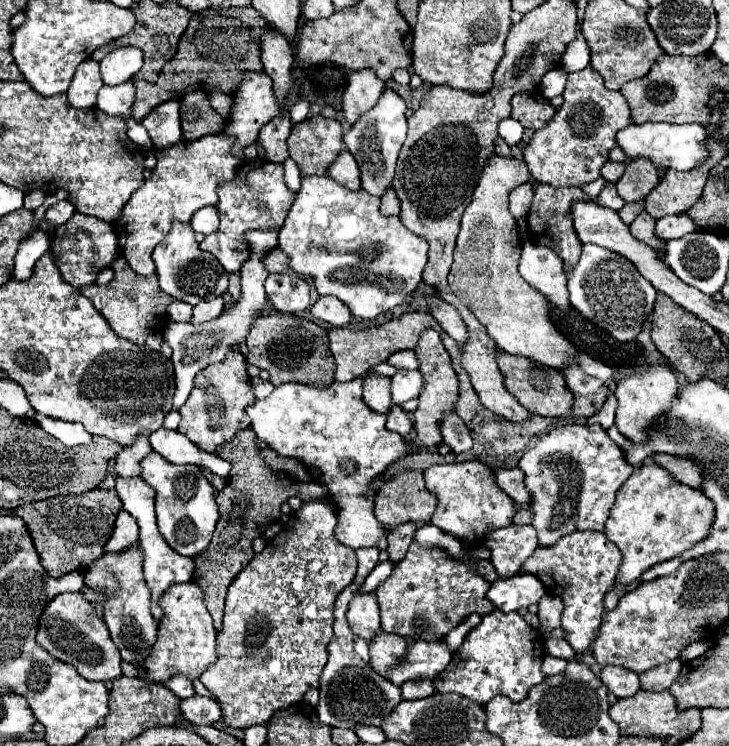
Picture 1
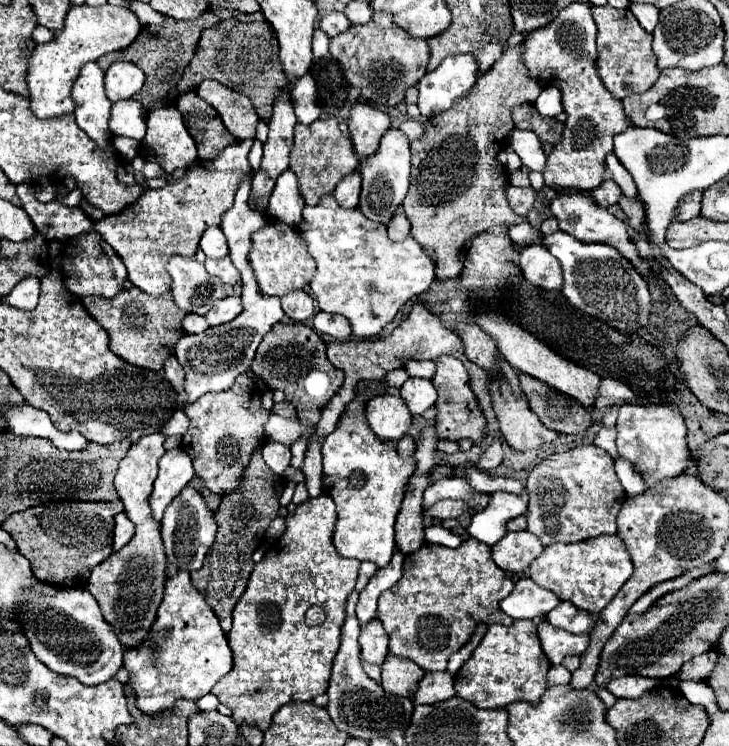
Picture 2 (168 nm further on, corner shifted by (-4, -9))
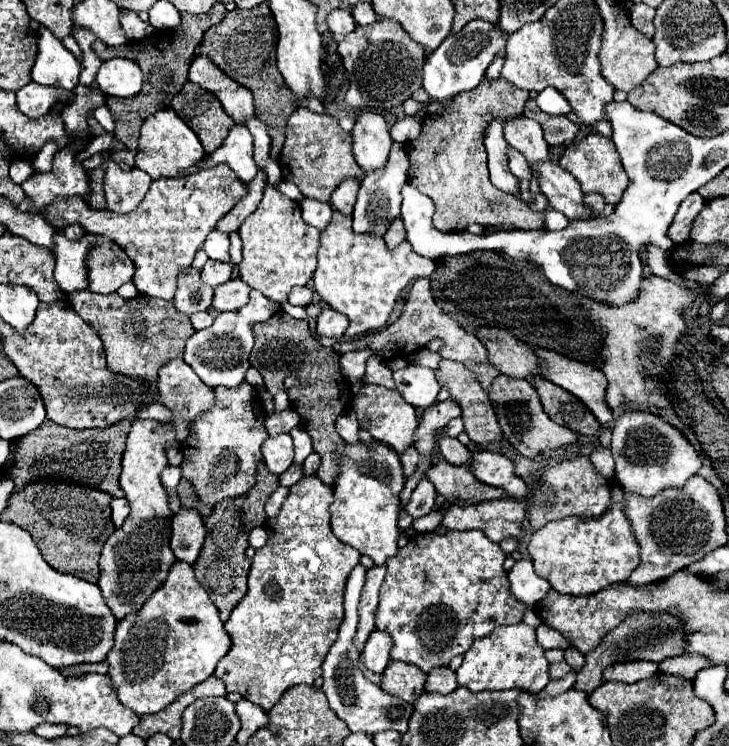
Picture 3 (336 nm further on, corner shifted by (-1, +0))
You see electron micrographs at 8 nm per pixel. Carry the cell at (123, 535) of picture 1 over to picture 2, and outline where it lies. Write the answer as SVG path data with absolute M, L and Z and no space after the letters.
M124 512L116 516L116 528L114 528L114 550L120 550L124 544L130 542L134 536L134 524L128 520Z

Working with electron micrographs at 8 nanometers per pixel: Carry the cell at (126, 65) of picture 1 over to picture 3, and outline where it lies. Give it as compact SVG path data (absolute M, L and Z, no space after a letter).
M109 59L103 61L99 73L97 73L97 85L105 95L115 97L131 97L141 91L141 69L131 59Z

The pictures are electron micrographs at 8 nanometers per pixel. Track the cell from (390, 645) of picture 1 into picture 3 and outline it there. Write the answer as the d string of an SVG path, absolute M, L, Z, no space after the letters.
M391 661L391 665L383 671L381 687L405 699L407 703L413 703L421 693L425 685L425 673L421 669L415 669L415 665L407 665L403 661Z

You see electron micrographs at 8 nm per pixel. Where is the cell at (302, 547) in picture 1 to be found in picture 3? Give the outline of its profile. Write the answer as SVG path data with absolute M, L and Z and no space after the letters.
M315 475L303 477L291 487L277 517L265 523L269 541L265 547L257 549L251 571L249 571L249 591L235 605L225 631L229 633L233 645L229 653L217 663L215 677L219 677L227 693L239 693L243 699L269 711L281 695L299 683L313 685L321 677L321 663L329 647L337 639L337 629L343 619L343 591L351 569L359 563L359 553L333 537L329 527L329 505L333 501L333 487L321 483Z

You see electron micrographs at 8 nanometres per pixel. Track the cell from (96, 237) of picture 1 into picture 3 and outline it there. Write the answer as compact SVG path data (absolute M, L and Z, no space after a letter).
M99 237L99 245L95 245L87 257L87 289L103 295L113 293L123 283L131 281L133 273L133 261L125 255L125 251L111 239Z

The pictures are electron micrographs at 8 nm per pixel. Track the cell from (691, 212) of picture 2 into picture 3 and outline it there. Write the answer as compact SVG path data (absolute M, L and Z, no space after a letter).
M691 193L691 197L687 197L687 201L683 201L683 205L679 205L679 211L669 227L669 237L675 243L685 243L689 241L689 231L691 231L691 223L697 217L697 213L703 209L705 199L699 193Z

